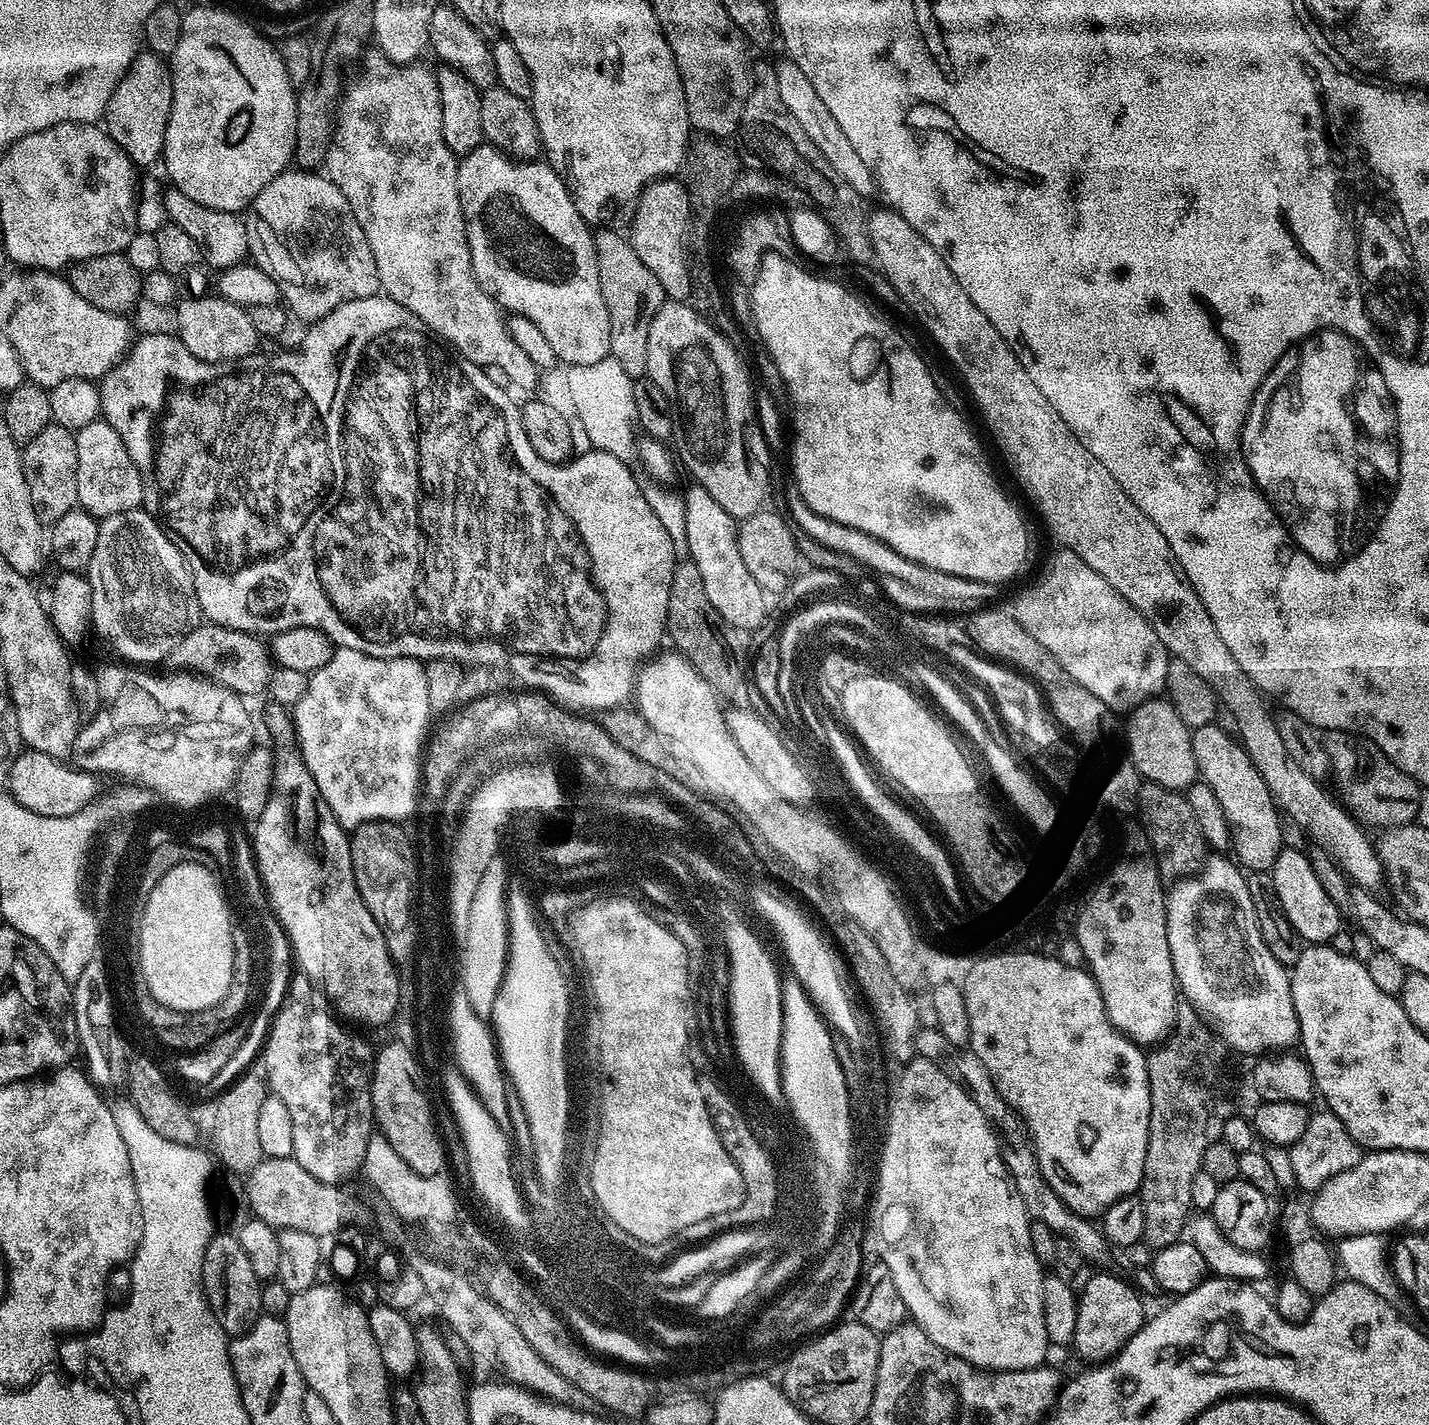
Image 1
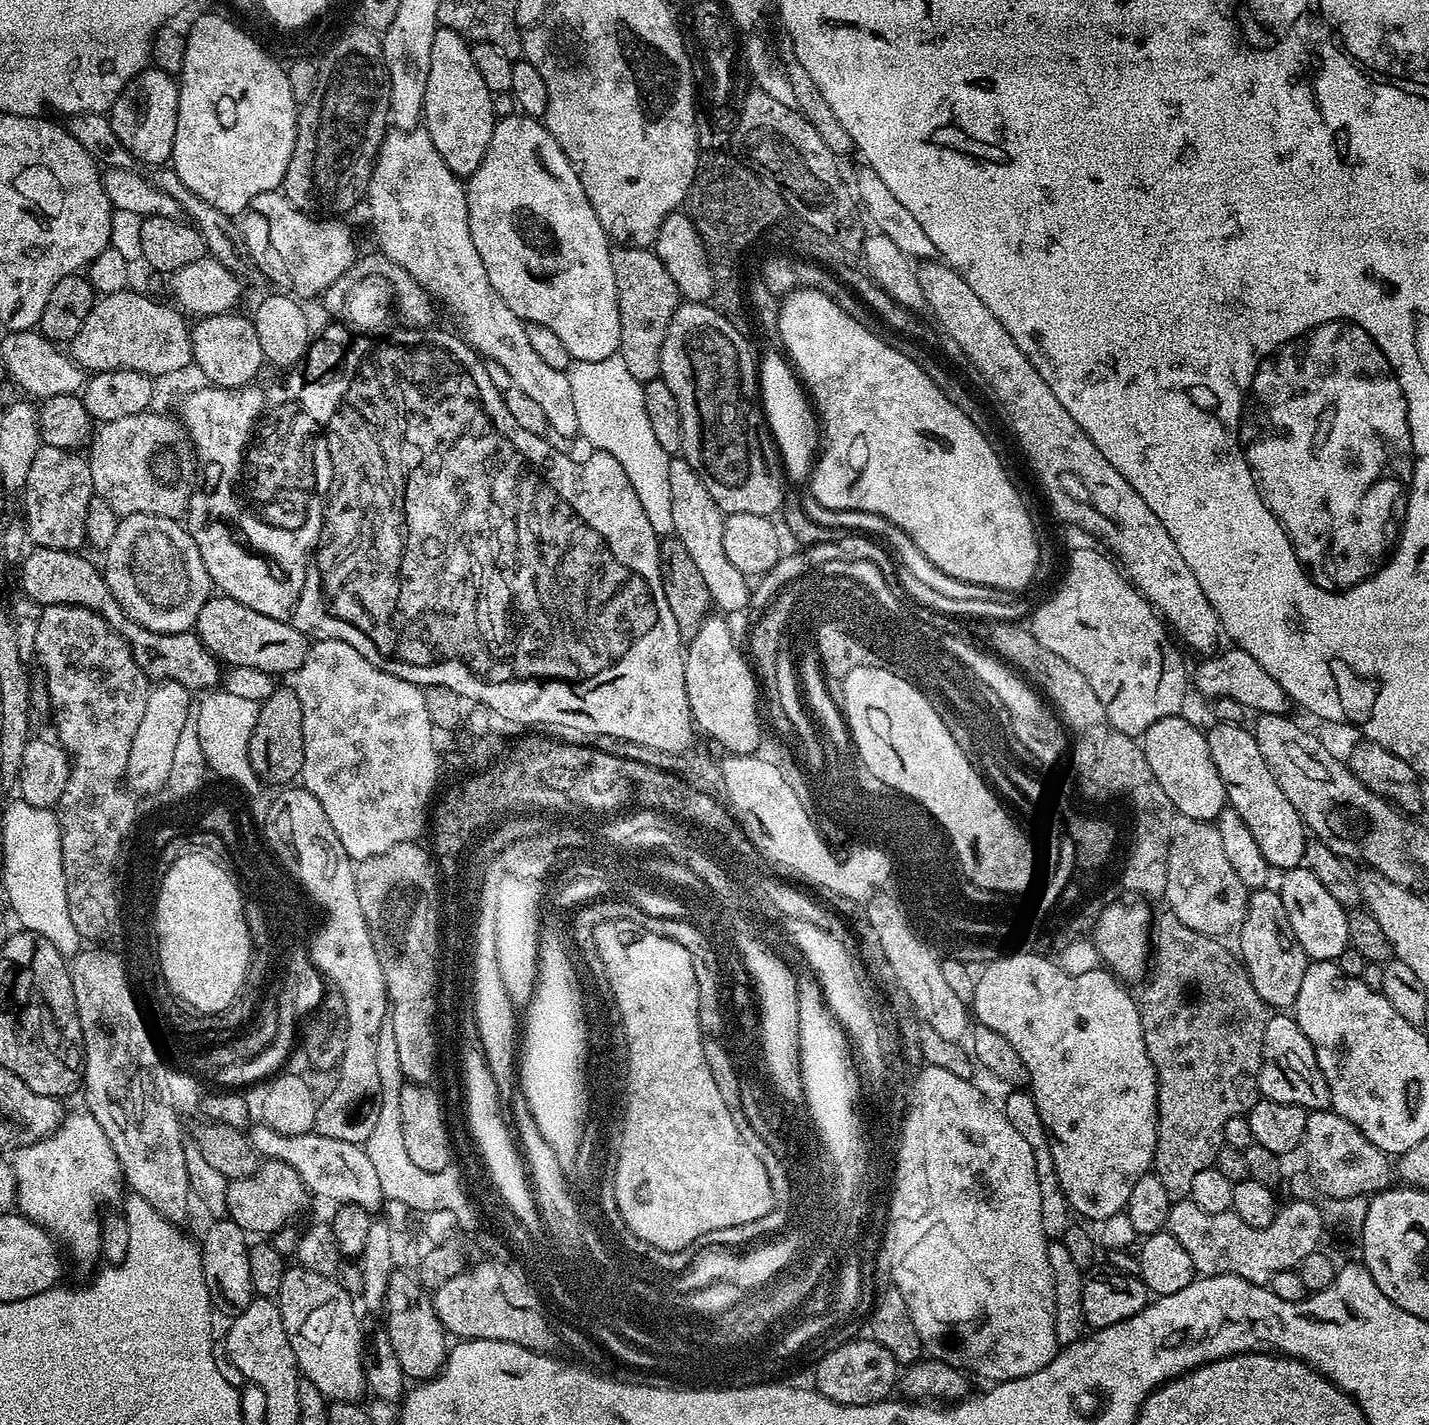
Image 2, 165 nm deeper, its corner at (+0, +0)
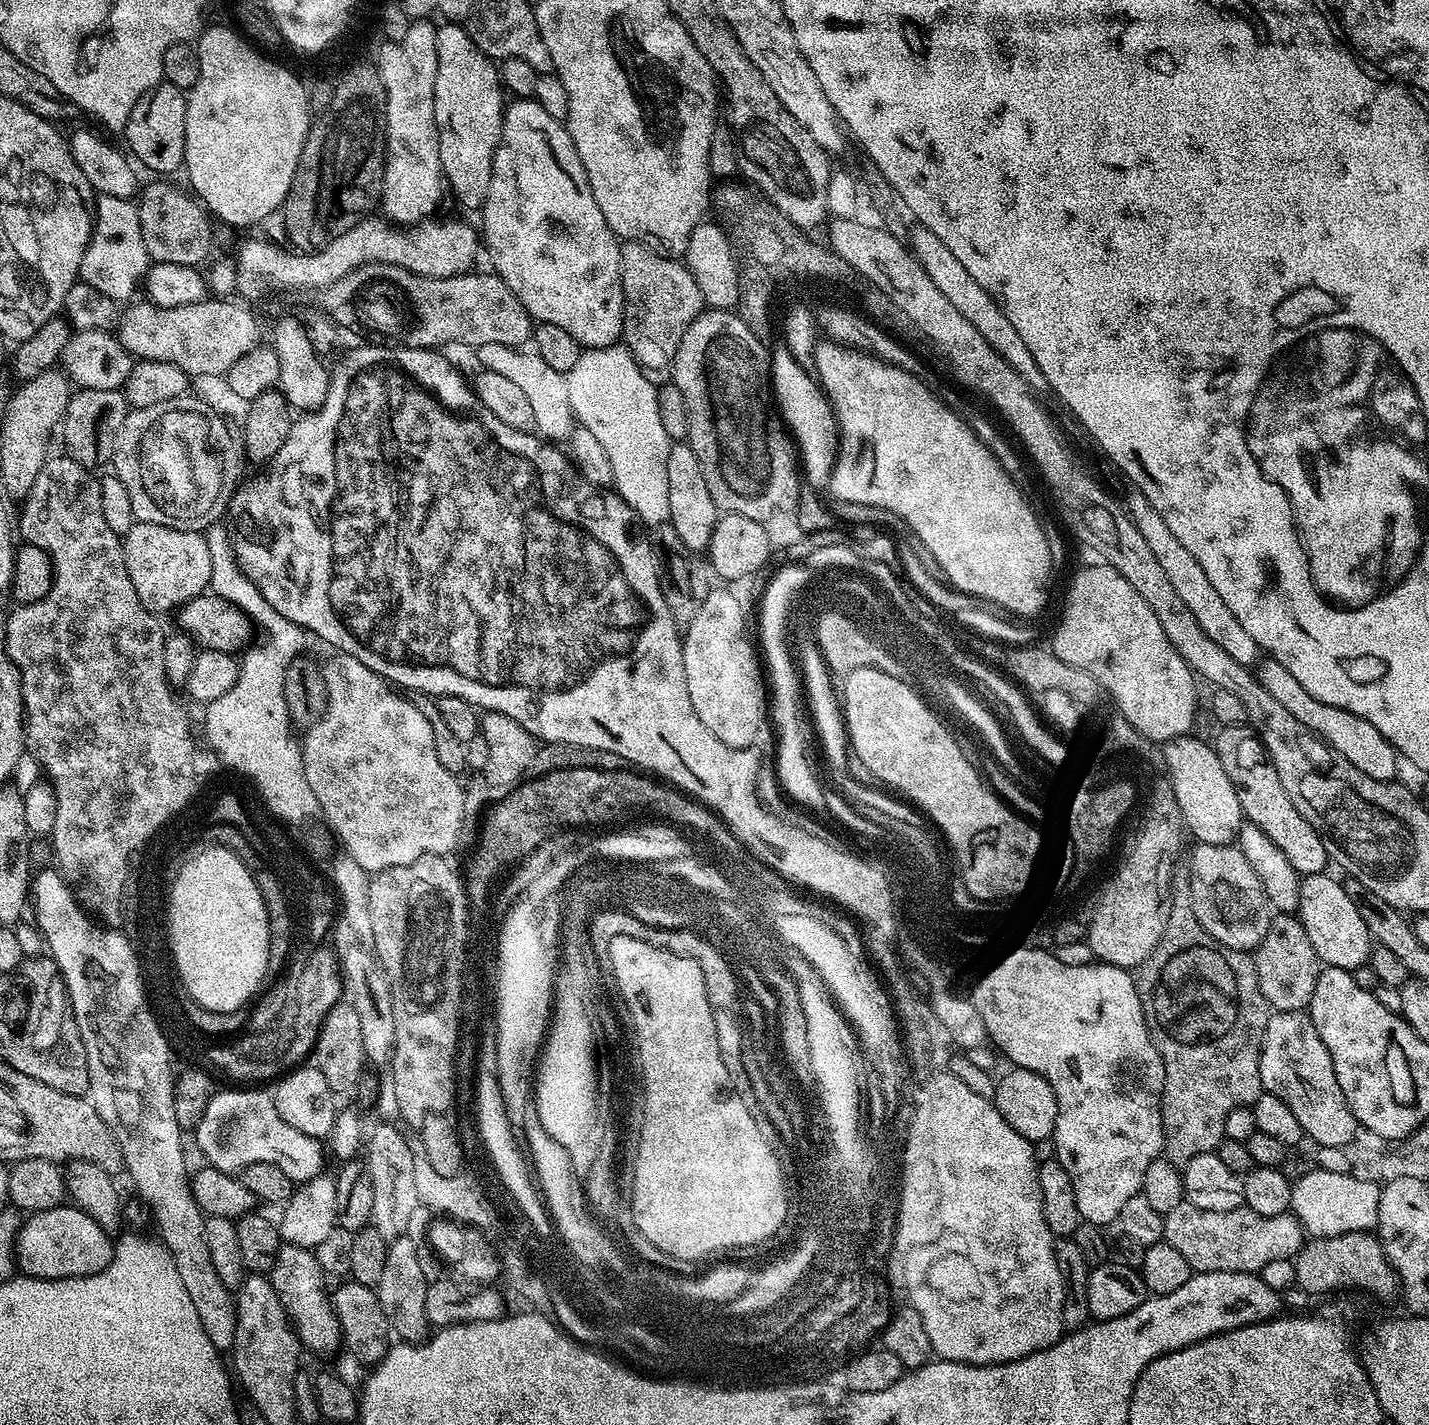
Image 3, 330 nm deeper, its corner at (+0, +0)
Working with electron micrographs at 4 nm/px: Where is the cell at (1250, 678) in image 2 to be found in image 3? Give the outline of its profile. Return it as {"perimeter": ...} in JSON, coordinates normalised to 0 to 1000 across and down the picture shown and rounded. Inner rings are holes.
{"perimeter":[[[889,462],[885,462],[878,469],[878,472],[882,480],[886,481],[886,484],[892,490],[894,490],[894,493],[903,501],[906,501],[906,504],[908,504],[908,507],[911,507],[911,509],[914,509],[914,512],[919,514],[923,519],[927,519],[934,528],[939,529],[939,532],[942,532],[942,535],[948,533],[946,531],[955,529],[955,525],[952,524],[952,521],[955,521],[955,515],[957,515],[956,512],[957,512],[959,507],[956,507],[956,504],[950,504],[950,501],[945,501],[945,498],[939,498],[936,495],[929,495],[928,493],[924,493],[922,490],[920,490],[920,487],[916,487],[908,479],[908,476],[906,476],[906,473],[903,473],[903,470],[900,470],[900,467],[897,467],[897,465]]]}

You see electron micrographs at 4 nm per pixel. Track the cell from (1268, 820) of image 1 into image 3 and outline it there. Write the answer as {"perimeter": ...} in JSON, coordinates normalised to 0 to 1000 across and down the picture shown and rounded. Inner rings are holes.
{"perimeter":[[[873,509],[854,511],[852,514],[850,524],[855,535],[855,540],[858,540],[866,557],[871,576],[880,580],[880,582],[883,582],[883,585],[886,585],[886,588],[889,588],[889,591],[892,591],[892,594],[900,599],[901,604],[910,615],[924,614],[929,610],[927,608],[929,606],[931,596],[920,580],[917,580],[917,577],[908,571],[908,566],[903,563],[903,557],[900,557],[900,552],[897,552],[894,540],[892,540],[889,533],[880,526],[882,523],[881,516]]]}

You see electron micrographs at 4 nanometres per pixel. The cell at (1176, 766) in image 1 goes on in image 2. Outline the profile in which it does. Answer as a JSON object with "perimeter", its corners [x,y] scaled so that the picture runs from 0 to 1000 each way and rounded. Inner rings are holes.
{"perimeter":[[[828,502],[813,504],[802,512],[799,517],[801,531],[825,572],[848,577],[858,566],[855,546],[852,546],[850,532],[847,532],[845,516],[829,505]]]}

